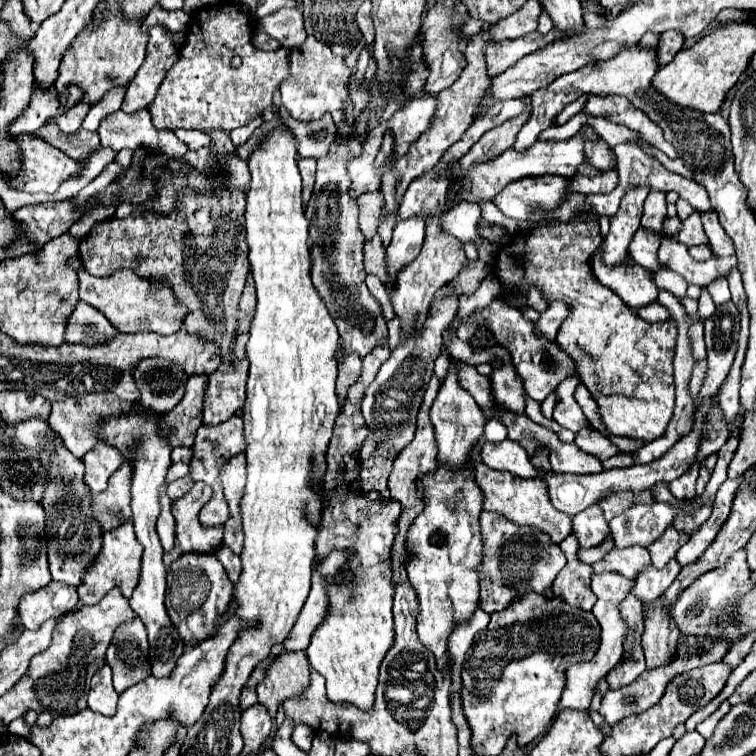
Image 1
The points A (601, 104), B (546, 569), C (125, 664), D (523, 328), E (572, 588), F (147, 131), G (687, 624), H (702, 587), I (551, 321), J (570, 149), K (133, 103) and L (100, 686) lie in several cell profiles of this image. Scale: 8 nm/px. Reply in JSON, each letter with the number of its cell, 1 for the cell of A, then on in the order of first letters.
{"A":1,"B":2,"C":3,"D":4,"E":5,"F":6,"G":7,"H":7,"I":8,"J":9,"K":10,"L":11}

